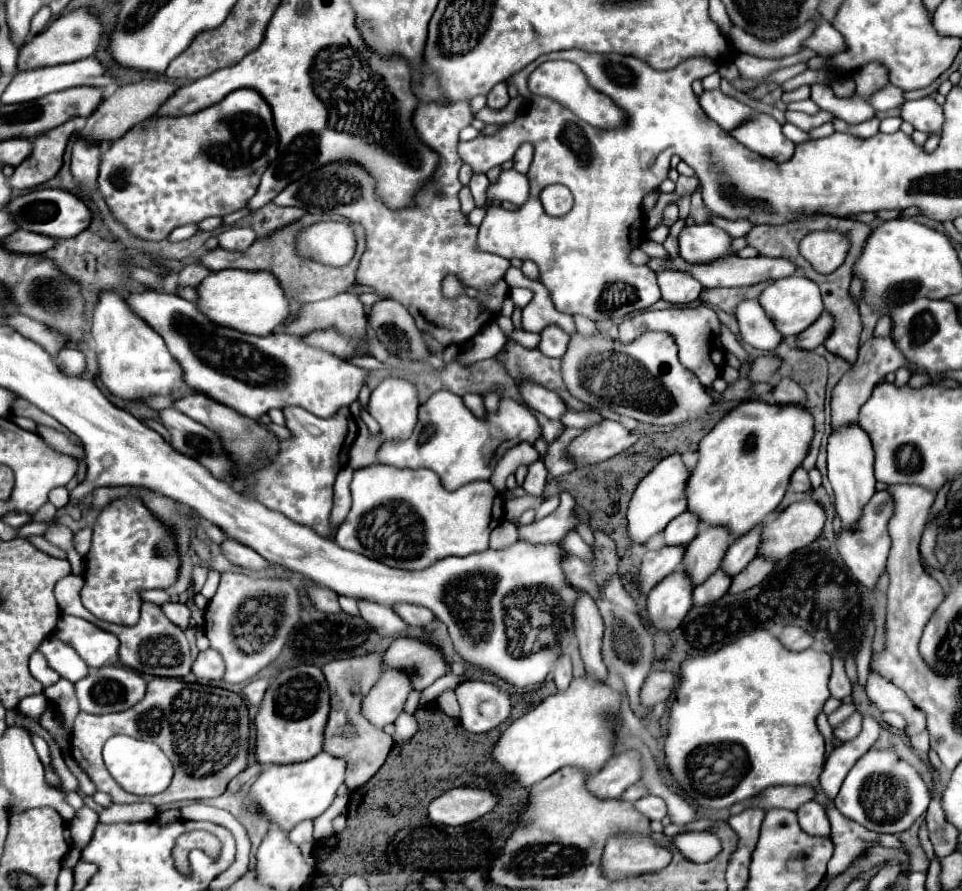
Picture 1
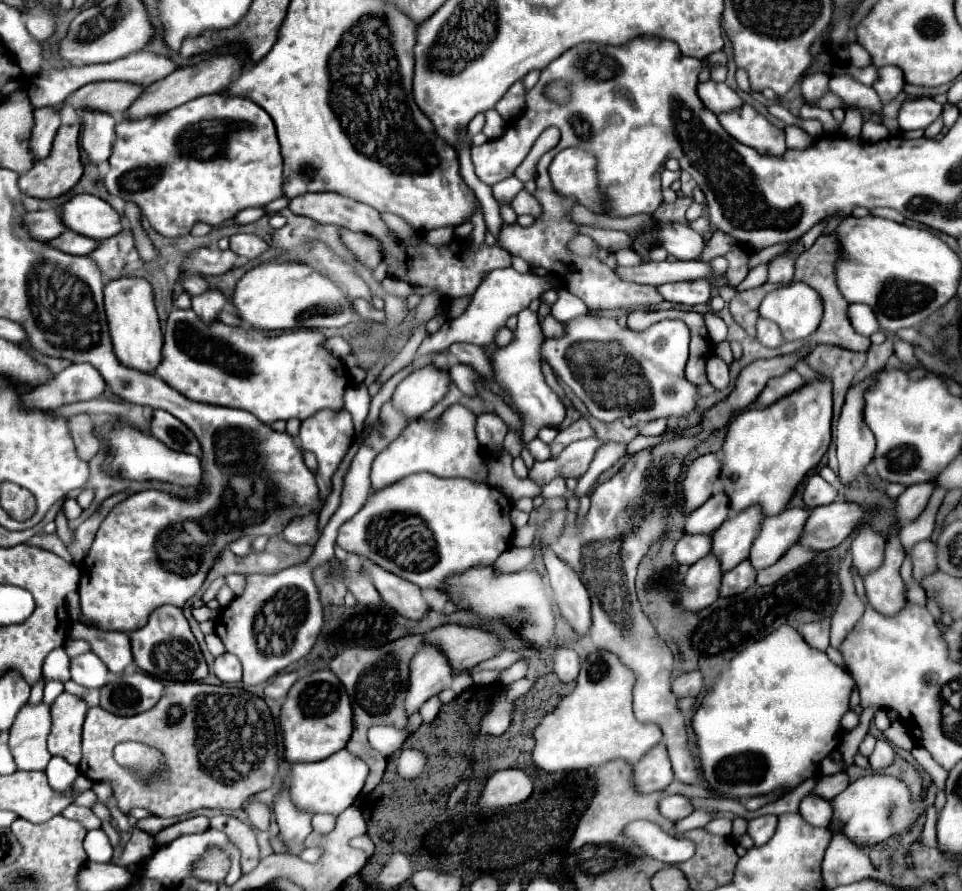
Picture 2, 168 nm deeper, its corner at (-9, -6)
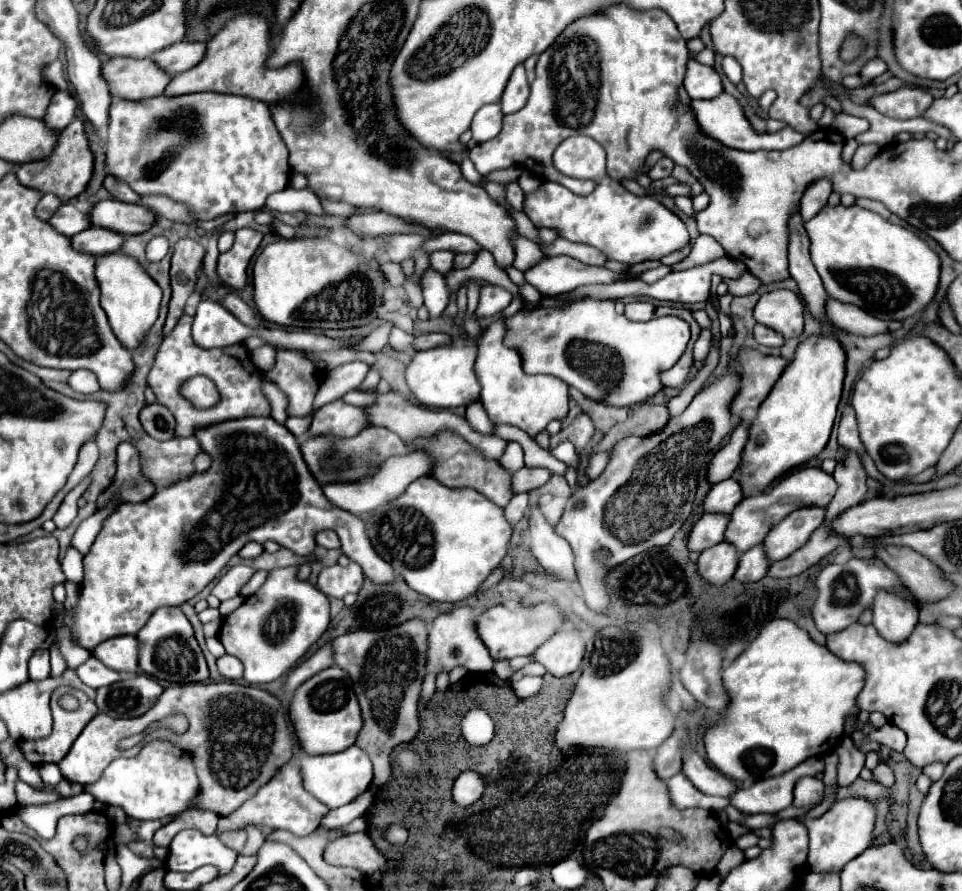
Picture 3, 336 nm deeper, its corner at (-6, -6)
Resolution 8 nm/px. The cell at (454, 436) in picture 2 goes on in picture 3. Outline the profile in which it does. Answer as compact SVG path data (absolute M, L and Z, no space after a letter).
M417 450L417 452L405 454L405 456L385 460L385 464L379 470L375 470L371 476L367 476L365 480L349 482L349 484L325 484L323 492L335 508L343 508L343 510L359 516L363 512L375 510L375 508L399 498L413 480L417 480L419 476L427 476L427 474L431 474L431 456L427 452Z

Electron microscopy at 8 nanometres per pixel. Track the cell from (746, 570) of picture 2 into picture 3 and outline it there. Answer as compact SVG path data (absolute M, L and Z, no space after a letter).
M759 544L741 554L735 578L739 582L757 582L767 574L767 568L769 568L769 560L767 560L763 544Z

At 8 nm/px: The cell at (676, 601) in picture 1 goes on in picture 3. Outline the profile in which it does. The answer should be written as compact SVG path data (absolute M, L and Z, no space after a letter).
M719 542L701 552L697 566L699 566L699 574L709 584L721 586L735 574L737 562L739 562L739 552L733 548L733 544Z

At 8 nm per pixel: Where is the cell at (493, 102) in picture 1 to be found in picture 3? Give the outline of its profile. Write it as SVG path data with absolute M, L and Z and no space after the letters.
M519 64L515 68L515 72L511 74L511 78L507 82L507 88L505 88L503 96L501 96L501 110L503 110L503 114L517 112L517 108L525 106L527 98L529 98L529 82L527 82L523 64Z

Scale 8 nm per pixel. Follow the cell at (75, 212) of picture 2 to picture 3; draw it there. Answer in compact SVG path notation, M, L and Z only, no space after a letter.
M103 200L91 208L93 226L111 228L121 234L141 234L147 232L157 220L157 214L141 204L127 204L119 200Z

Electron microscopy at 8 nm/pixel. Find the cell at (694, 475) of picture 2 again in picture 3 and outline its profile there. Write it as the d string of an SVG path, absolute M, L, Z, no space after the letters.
M741 422L731 438L729 438L729 444L725 444L711 460L709 464L709 474L707 474L707 480L711 484L715 482L721 482L721 480L727 480L733 476L733 472L737 470L739 466L739 460L741 460L741 452L747 444L747 432L749 432L749 426L751 422Z

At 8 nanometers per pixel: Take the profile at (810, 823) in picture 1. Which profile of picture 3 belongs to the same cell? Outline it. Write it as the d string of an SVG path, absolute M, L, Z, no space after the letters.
M805 776L801 780L797 780L795 784L795 800L793 800L793 806L801 808L801 806L811 806L811 804L817 804L821 798L823 798L823 782L819 778L811 778L811 776Z

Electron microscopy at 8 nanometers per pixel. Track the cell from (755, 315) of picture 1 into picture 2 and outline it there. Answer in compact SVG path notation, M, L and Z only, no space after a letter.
M758 318L756 338L758 338L758 342L764 344L766 348L778 348L778 346L784 342L778 324L774 324L774 322L766 320L766 318Z

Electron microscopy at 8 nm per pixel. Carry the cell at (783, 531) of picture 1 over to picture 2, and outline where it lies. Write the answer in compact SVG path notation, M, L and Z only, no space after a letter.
M832 502L810 510L798 544L808 546L814 552L830 550L838 546L852 530L862 524L866 508L852 502Z

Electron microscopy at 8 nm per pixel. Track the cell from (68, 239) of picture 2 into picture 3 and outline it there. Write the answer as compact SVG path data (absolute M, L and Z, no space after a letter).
M87 228L71 238L73 248L89 252L93 256L111 254L117 252L123 246L125 236L119 236L119 232L107 232L105 228Z

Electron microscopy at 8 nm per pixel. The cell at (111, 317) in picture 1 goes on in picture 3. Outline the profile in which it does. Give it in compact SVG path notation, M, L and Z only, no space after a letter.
M121 252L101 256L95 266L95 278L101 288L101 308L107 312L117 340L125 348L133 350L157 320L161 302L159 284L155 284L155 280L151 280L151 276L143 272L143 266L137 260L131 260L131 256L123 256Z

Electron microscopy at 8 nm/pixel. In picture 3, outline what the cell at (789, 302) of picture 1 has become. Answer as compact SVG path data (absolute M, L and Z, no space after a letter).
M773 290L759 298L755 306L755 320L783 334L795 338L803 332L803 302L791 290Z

